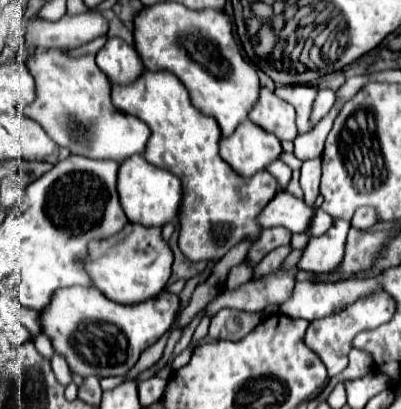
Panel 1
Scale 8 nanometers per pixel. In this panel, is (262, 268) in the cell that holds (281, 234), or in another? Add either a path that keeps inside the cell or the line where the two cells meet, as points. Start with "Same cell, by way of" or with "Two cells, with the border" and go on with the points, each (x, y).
Two cells, with the border (252, 267), (255, 267), (265, 256), (267, 256), (267, 254), (269, 254), (269, 252), (275, 250), (275, 248), (290, 245)

